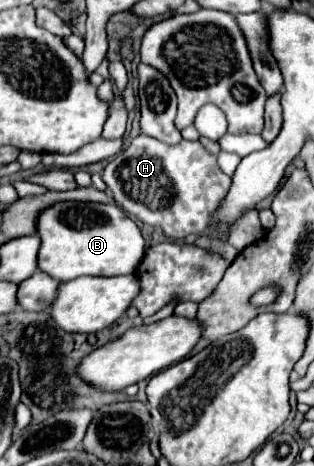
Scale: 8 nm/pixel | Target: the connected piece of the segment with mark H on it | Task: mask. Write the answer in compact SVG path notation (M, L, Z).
M140 134L128 148L114 156L102 174L114 200L130 216L144 224L160 226L172 240L184 240L190 234L202 234L210 224L210 214L230 188L226 176L200 140L184 140L180 144L162 144L160 140Z

